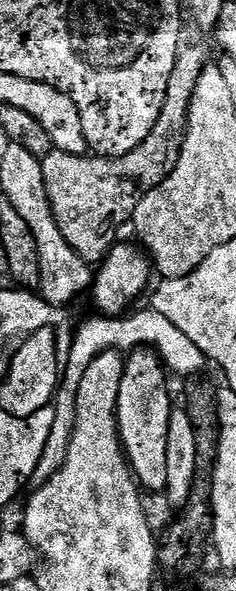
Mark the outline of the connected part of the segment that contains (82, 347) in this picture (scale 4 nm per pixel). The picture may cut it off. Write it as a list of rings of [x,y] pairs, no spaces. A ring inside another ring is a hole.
[[[146,307],[146,310],[131,312],[119,318],[97,317],[90,320],[86,325],[77,328],[73,336],[71,347],[71,358],[68,361],[68,370],[72,372],[73,384],[80,384],[90,363],[107,350],[117,350],[128,353],[137,348],[147,347],[155,349],[160,360],[169,372],[185,377],[196,377],[205,366],[208,360],[200,347],[193,342],[178,327],[171,323],[170,319],[162,315],[156,309]],[[76,371],[76,374],[74,374]]]

